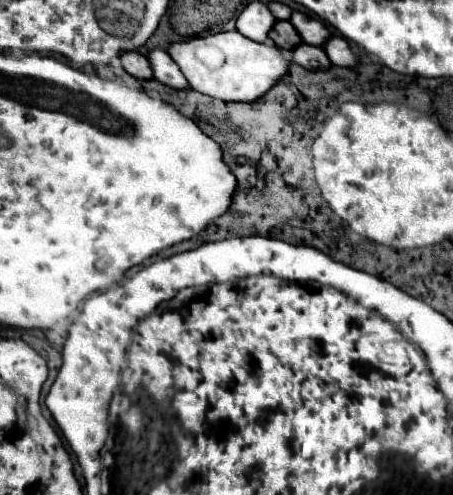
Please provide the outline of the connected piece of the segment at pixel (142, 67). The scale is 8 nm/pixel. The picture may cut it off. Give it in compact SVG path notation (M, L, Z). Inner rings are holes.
M137 51L121 53L121 63L125 71L137 79L153 79L153 69L149 67L149 59Z

